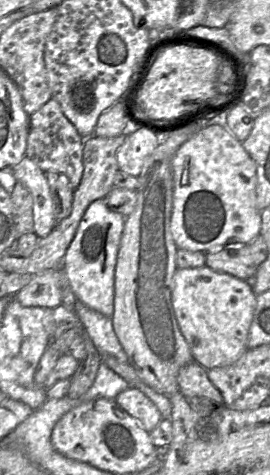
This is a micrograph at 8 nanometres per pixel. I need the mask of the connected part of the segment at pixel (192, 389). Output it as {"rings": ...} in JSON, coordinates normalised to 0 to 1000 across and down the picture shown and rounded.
{"rings":[[[726,760],[670,775],[659,787],[663,823],[696,842],[763,838],[789,846],[796,857],[826,855],[830,838],[778,802],[767,781]]]}

